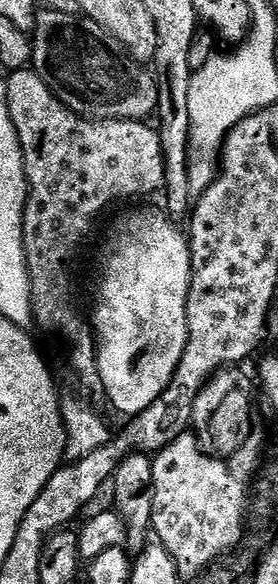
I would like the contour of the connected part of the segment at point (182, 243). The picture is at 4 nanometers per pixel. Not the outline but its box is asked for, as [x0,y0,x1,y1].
[92,208,190,418]

